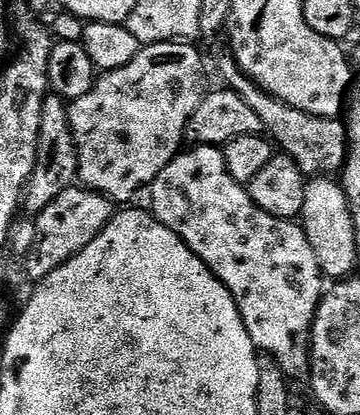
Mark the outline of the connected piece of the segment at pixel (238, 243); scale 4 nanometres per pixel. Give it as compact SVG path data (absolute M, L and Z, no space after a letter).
M197 144L194 150L184 150L182 149L180 153L170 158L159 174L155 176L155 180L150 182L147 187L150 202L148 205L151 207L153 217L158 218L167 228L171 228L171 232L179 235L187 244L187 248L191 248L191 252L195 252L195 256L199 256L199 260L203 260L203 264L207 264L210 272L225 285L227 292L231 292L231 296L239 308L243 328L247 328L247 336L251 336L251 340L258 351L272 355L286 376L301 373L304 375L309 369L309 347L311 345L309 333L313 318L317 314L317 303L320 302L323 293L323 285L321 286L323 275L319 268L319 260L315 260L315 248L311 248L303 228L296 221L271 216L271 212L263 212L263 208L259 208L259 204L255 204L255 200L251 200L248 189L242 183L236 182L231 176L231 172L227 172L225 155L216 145Z

